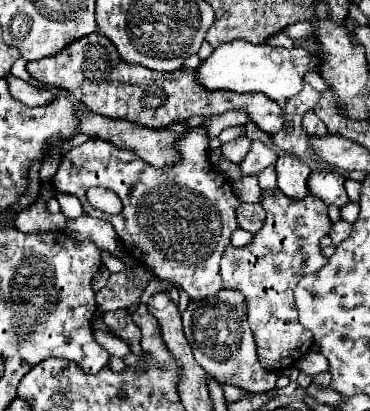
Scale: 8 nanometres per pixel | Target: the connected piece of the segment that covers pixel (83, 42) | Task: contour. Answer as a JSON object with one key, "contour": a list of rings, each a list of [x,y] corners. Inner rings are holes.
{"contour":[[[89,34],[87,38],[79,38],[63,50],[63,54],[57,54],[55,58],[43,58],[39,62],[29,62],[27,72],[37,82],[51,86],[51,88],[63,88],[77,96],[79,102],[83,102],[91,112],[107,116],[107,118],[123,118],[129,122],[137,122],[147,128],[167,128],[177,122],[187,122],[191,116],[215,116],[229,110],[241,110],[249,116],[251,122],[255,122],[263,132],[275,134],[283,126],[283,108],[277,102],[271,102],[265,94],[235,94],[235,92],[207,92],[195,82],[193,70],[177,70],[177,72],[153,72],[145,66],[127,66],[123,62],[113,46],[111,40],[105,38],[105,34]]]}

